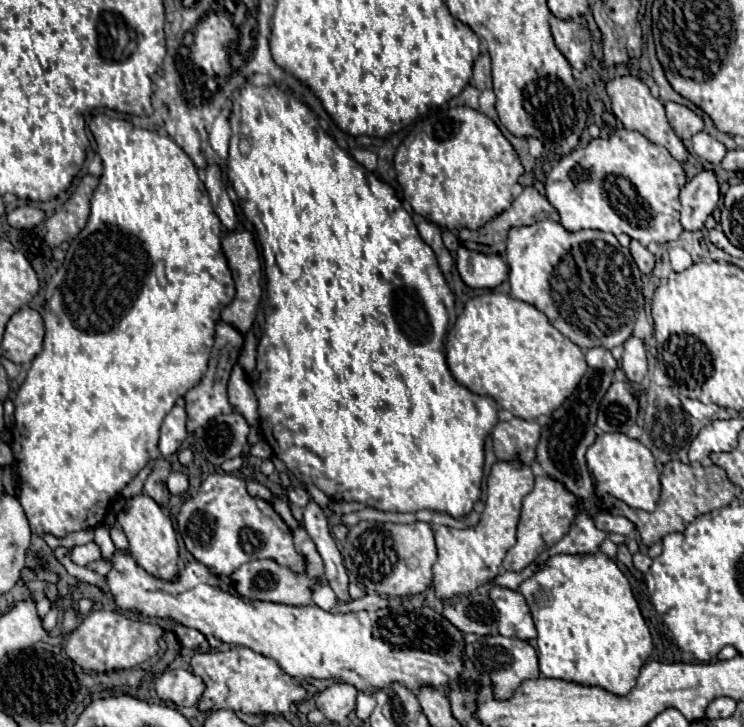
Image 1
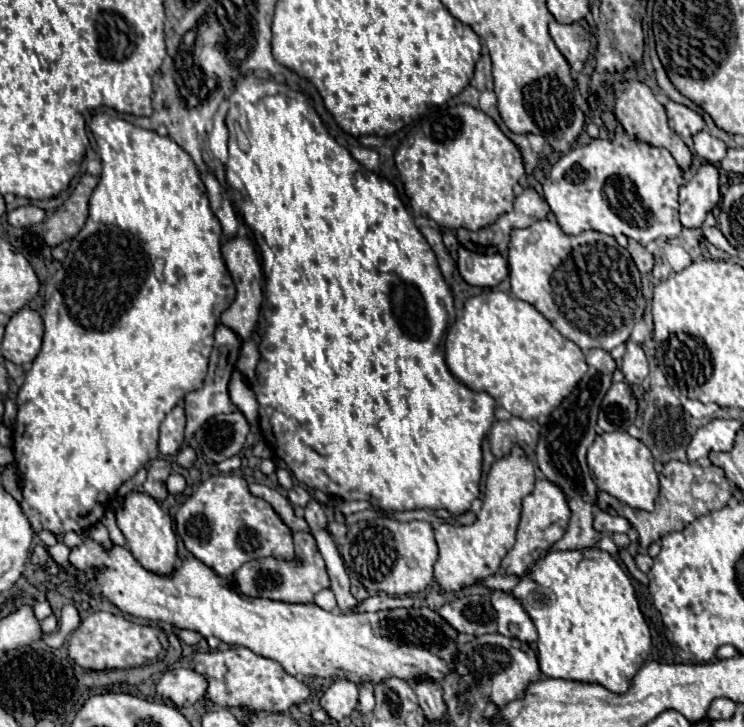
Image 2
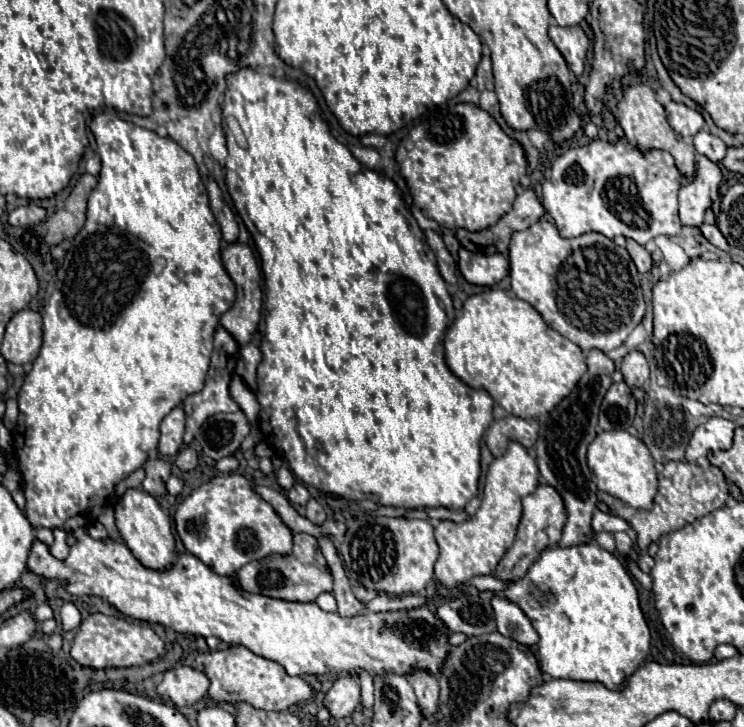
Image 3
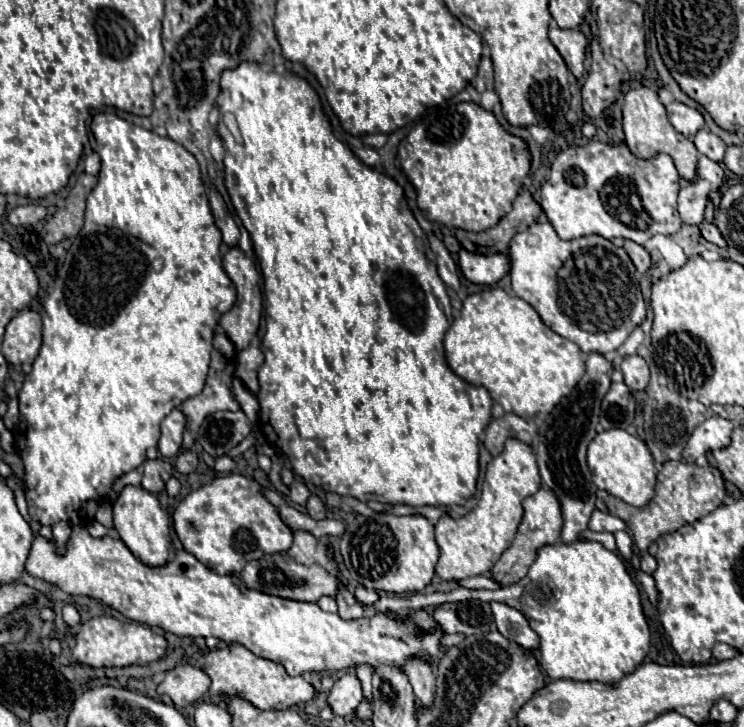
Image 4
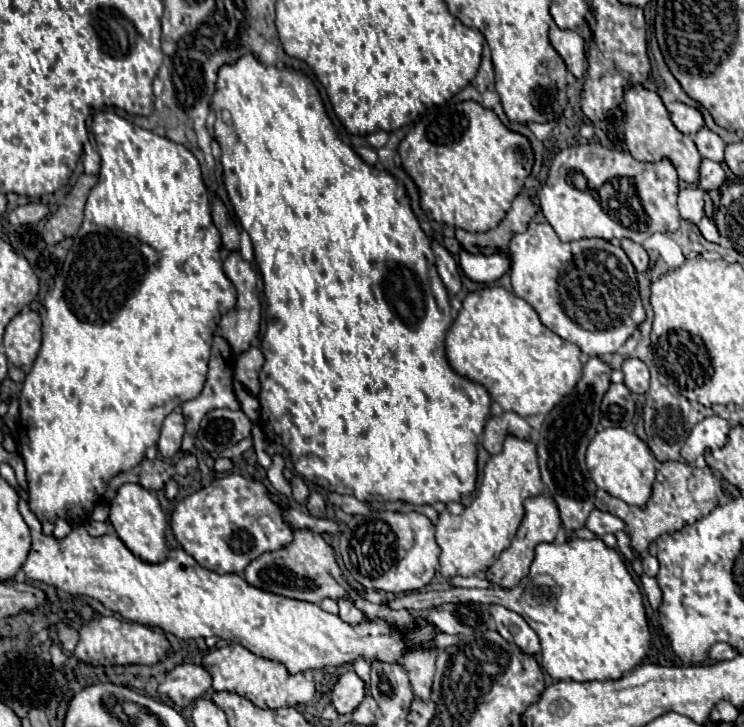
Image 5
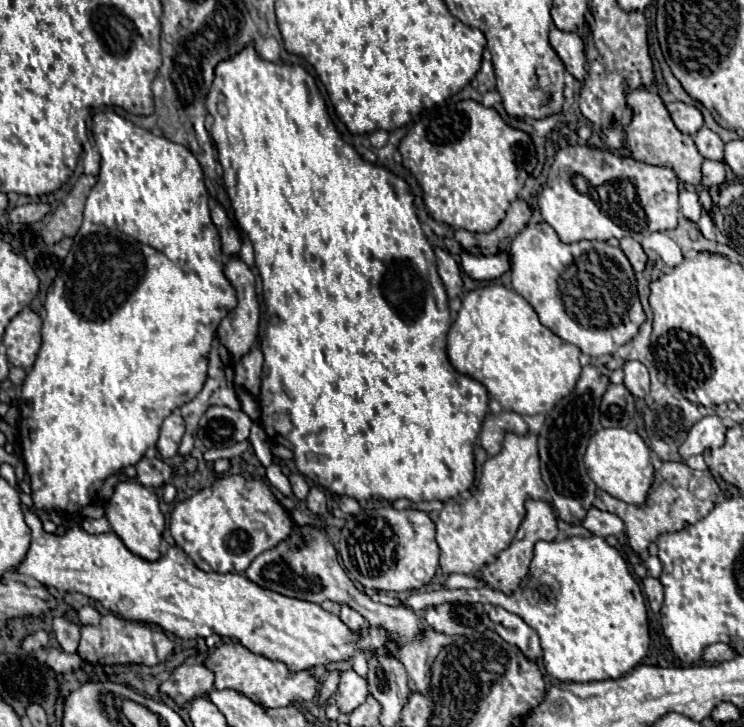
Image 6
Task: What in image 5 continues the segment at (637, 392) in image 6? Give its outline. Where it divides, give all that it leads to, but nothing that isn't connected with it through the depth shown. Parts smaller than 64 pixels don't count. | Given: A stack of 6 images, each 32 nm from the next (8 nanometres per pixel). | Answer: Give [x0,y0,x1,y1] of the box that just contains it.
[622,358,650,394]

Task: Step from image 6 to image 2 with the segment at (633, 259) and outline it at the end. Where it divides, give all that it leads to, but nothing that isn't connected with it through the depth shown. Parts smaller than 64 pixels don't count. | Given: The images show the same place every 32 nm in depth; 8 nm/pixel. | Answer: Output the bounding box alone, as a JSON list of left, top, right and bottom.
[628,240,654,274]

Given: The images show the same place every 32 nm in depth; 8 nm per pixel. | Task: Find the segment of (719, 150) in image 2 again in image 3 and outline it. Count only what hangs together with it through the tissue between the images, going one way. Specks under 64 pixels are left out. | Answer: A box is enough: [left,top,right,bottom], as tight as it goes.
[694,128,726,164]

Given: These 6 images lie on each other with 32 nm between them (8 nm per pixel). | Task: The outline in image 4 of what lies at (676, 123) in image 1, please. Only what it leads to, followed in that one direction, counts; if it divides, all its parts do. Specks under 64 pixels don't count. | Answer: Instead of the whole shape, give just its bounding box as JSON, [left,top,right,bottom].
[666,102,704,138]

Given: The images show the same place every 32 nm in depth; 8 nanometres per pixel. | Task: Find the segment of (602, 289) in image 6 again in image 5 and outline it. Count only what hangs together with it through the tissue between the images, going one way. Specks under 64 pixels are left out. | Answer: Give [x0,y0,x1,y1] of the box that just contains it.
[510,222,646,356]

